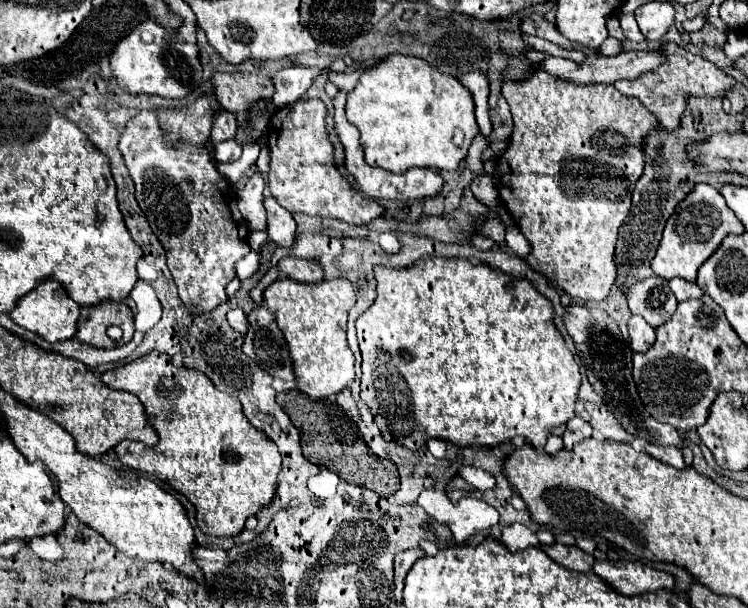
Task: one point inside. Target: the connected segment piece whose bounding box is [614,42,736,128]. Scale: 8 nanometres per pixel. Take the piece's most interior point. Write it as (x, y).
(663, 92)

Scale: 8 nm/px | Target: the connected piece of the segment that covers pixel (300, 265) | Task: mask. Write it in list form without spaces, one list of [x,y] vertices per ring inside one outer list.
[[[286,256],[278,262],[278,270],[282,276],[298,282],[320,282],[322,280],[322,266],[312,260],[298,260],[292,256]]]

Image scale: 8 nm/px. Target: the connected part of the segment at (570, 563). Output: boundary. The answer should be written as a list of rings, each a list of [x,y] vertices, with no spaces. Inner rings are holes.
[[[552,544],[552,546],[542,546],[542,550],[546,550],[546,554],[560,566],[564,568],[570,568],[570,570],[576,570],[576,572],[590,572],[592,570],[592,564],[594,564],[594,556],[592,554],[586,554],[582,552],[580,548],[576,546],[564,546],[564,544]]]

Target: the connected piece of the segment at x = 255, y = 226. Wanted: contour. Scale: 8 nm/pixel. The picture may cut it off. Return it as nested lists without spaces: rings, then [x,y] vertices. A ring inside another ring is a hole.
[[[252,172],[246,186],[238,192],[238,208],[252,230],[266,230],[266,210],[264,210],[264,180],[260,172]]]

